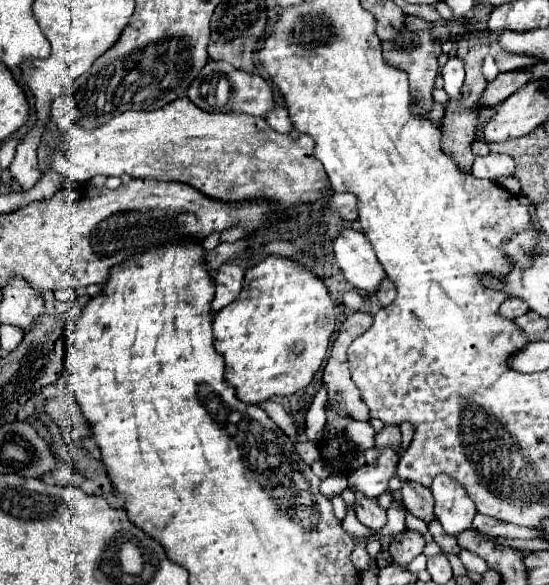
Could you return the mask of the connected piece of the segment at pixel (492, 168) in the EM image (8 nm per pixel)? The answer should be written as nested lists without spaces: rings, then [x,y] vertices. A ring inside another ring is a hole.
[[[505,154],[477,156],[475,164],[473,164],[473,176],[475,178],[487,178],[487,180],[511,176],[511,174],[514,174],[514,170],[514,160],[510,156],[505,156]]]

